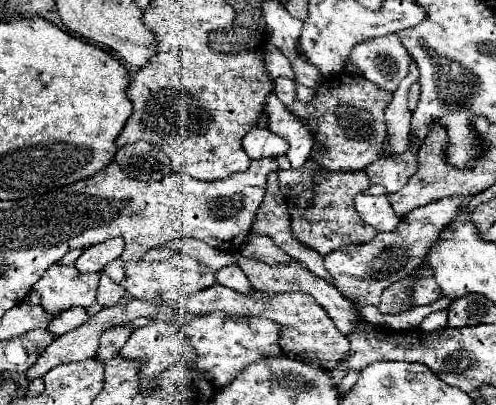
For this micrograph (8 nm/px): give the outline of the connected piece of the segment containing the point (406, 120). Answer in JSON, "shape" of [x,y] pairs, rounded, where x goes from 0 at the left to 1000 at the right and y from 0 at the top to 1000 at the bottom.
{"shape":[[[831,153],[823,188],[806,202],[806,212],[794,227],[790,252],[778,267],[778,306],[786,326],[786,356],[778,375],[802,380],[819,375],[823,356],[823,331],[827,331],[827,301],[831,301],[831,277],[823,272],[823,217],[843,198],[843,168]]]}

